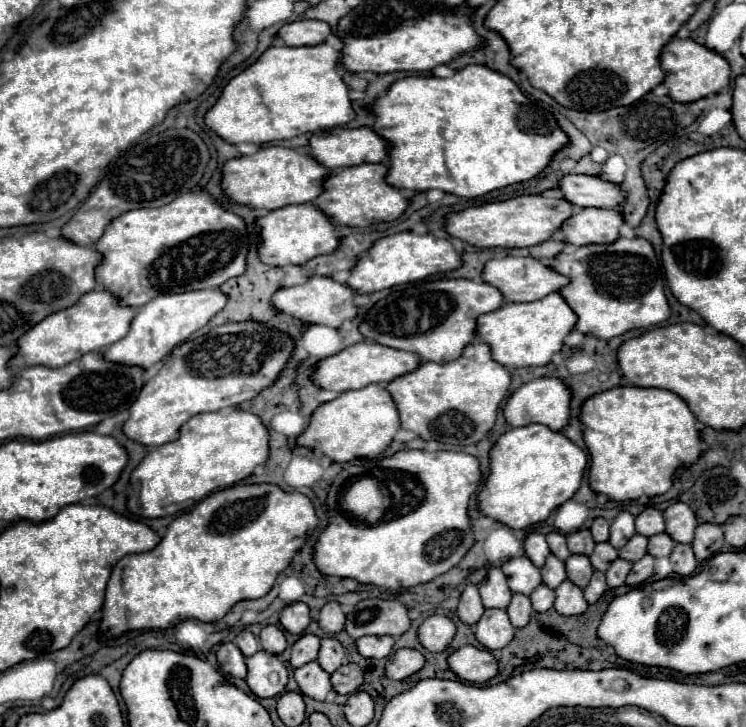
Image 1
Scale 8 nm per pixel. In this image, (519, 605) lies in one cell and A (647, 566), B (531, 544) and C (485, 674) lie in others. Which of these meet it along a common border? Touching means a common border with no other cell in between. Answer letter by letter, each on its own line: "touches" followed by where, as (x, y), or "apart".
A: apart
B: apart
C: apart

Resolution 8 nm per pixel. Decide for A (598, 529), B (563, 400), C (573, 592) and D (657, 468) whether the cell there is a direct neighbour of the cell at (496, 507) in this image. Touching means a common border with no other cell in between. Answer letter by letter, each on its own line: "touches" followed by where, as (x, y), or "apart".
A: apart
B: touches (537, 423)
C: apart
D: touches (588, 460)

